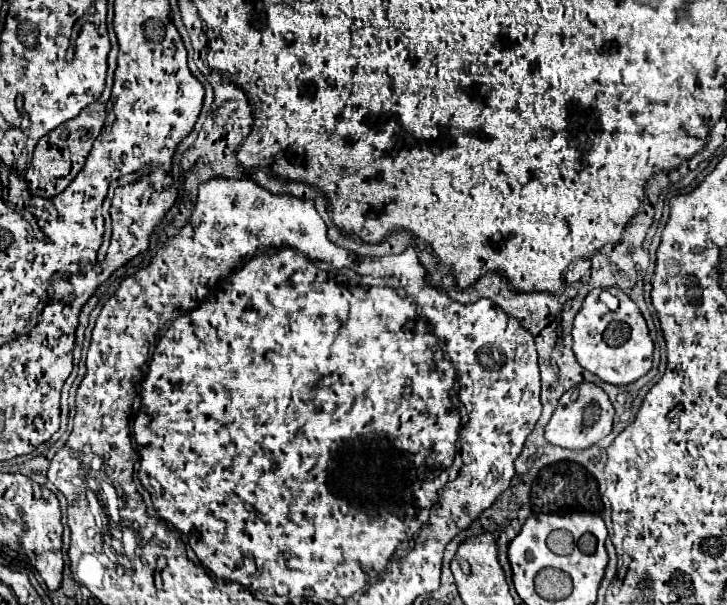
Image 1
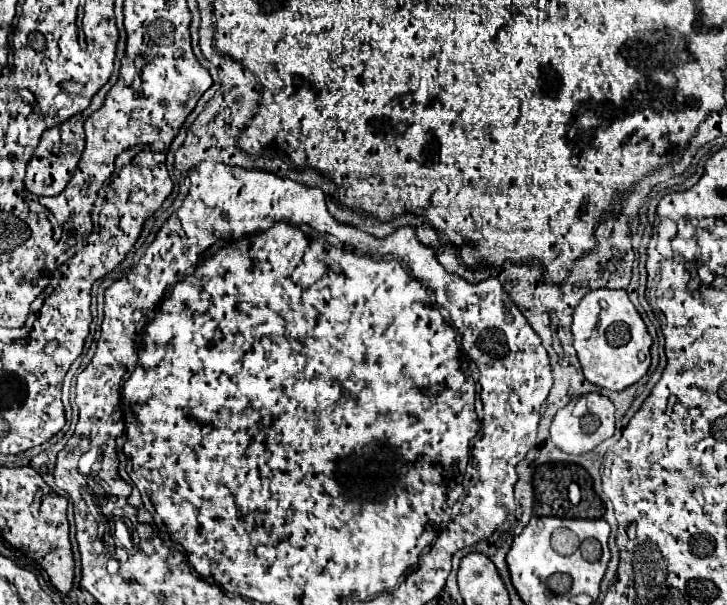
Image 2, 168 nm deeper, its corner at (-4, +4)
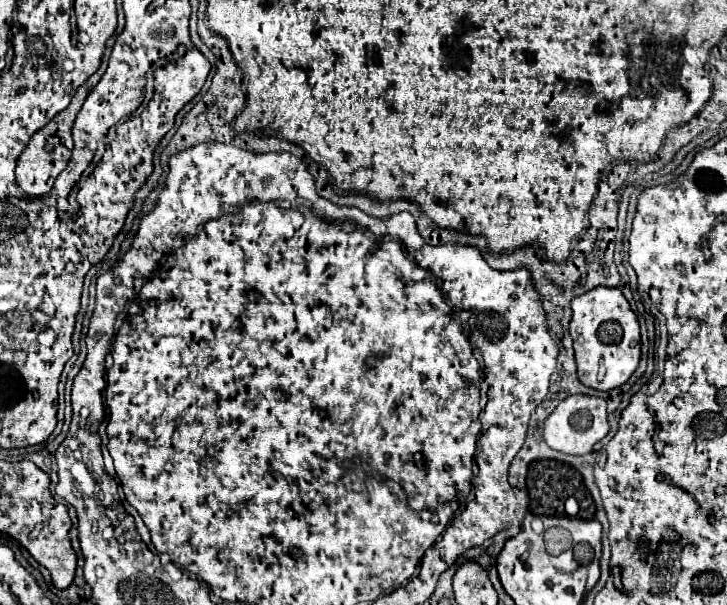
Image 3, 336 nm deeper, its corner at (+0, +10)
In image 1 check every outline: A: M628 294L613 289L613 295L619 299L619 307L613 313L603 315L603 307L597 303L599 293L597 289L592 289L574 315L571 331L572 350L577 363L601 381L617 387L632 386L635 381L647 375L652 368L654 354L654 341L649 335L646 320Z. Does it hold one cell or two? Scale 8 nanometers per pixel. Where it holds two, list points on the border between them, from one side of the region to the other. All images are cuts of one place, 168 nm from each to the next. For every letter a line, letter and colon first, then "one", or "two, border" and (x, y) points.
A: one

